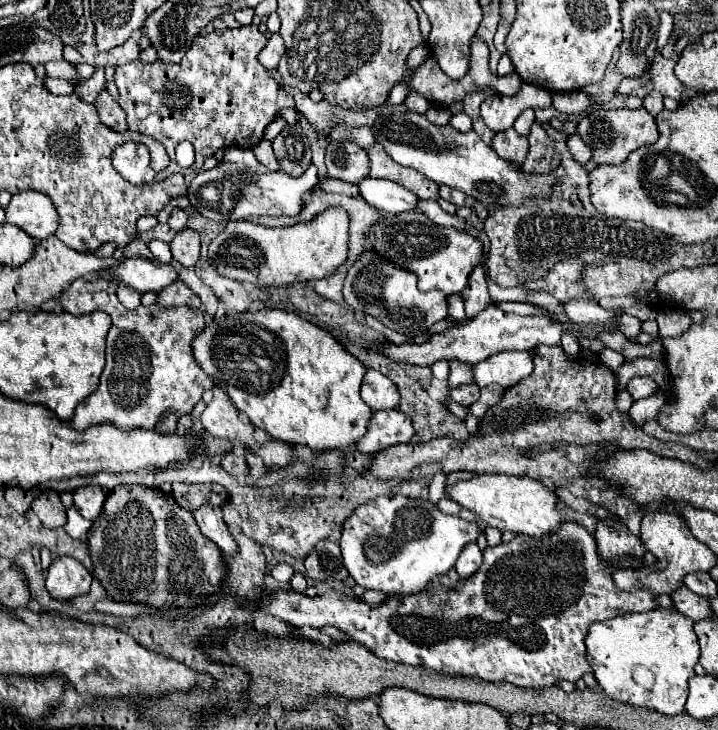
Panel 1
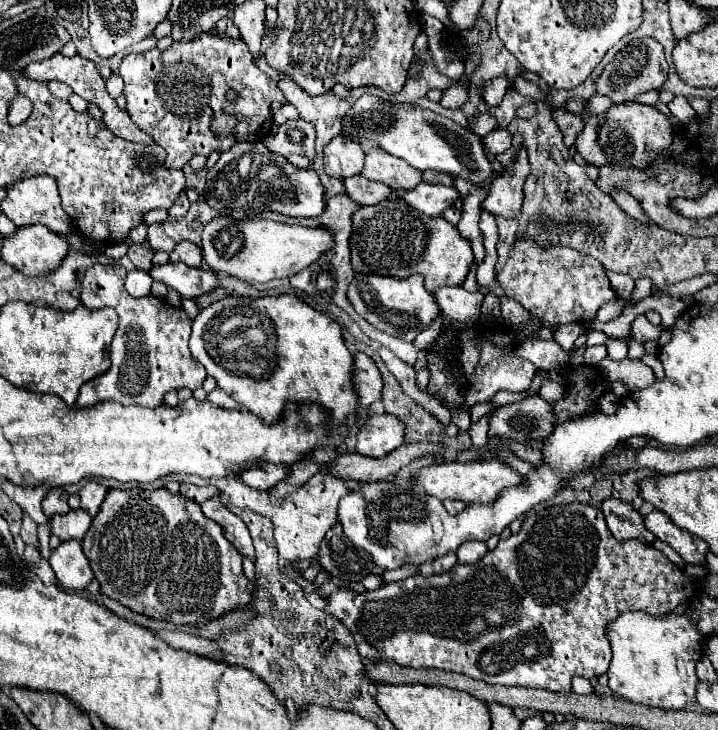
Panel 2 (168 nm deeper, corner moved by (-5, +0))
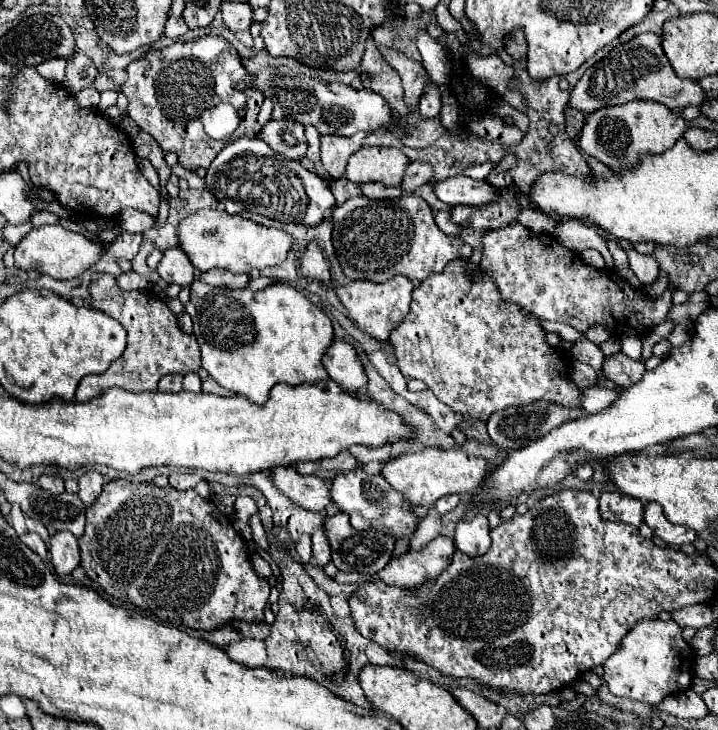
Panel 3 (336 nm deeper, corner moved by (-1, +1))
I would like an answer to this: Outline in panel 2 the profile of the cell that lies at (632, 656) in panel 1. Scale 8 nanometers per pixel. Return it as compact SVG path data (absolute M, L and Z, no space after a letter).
M624 612L620 614L610 626L606 626L608 642L612 646L612 662L608 668L608 686L612 694L626 698L630 702L656 706L662 710L686 710L694 706L694 694L696 694L696 662L702 658L702 634L698 626L684 614L664 614L664 616L652 616L646 612Z

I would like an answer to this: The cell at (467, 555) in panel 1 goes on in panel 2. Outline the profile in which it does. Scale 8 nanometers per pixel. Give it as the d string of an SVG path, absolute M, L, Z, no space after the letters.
M472 540L472 542L464 542L460 548L458 548L458 552L456 552L456 556L458 556L458 562L460 564L474 564L474 562L478 562L482 556L486 556L486 544L484 542L478 542L478 540Z

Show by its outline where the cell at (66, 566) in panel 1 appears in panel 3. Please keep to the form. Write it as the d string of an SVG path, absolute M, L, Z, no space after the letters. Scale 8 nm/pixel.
M58 531L56 535L50 537L50 555L52 555L52 565L58 573L58 577L66 577L72 573L74 567L80 565L80 551L78 551L78 541L72 533Z

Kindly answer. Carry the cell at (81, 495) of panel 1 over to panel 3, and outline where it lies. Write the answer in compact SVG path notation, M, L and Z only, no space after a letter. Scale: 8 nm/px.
M94 469L86 471L86 473L78 479L78 483L80 483L78 495L80 495L80 499L84 501L84 505L90 505L90 503L100 495L102 485L104 485L102 475L100 475L98 471L94 471Z

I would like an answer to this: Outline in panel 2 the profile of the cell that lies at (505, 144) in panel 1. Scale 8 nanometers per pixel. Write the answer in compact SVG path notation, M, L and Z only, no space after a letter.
M522 146L516 152L514 164L504 168L504 172L498 178L494 178L490 194L482 202L482 208L496 216L506 216L506 218L518 216L524 198L522 186L528 174L530 174L530 162L526 158L526 148Z

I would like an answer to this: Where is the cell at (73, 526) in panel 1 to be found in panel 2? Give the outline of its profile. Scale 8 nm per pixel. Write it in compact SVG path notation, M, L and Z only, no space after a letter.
M78 508L78 510L70 510L64 516L56 514L52 518L52 532L60 540L72 540L74 538L80 542L84 538L86 530L90 528L90 524L92 524L92 518L82 508Z

